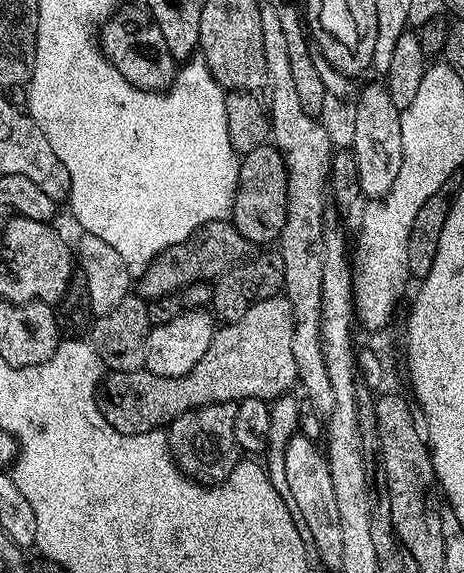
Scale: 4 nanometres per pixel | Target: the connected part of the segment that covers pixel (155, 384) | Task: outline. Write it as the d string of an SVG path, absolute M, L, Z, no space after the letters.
M285 295L264 299L256 303L256 307L244 311L240 319L215 328L208 351L204 351L200 363L196 363L188 375L161 377L147 373L145 368L127 373L107 372L98 391L100 411L116 431L140 435L169 426L180 415L205 405L225 401L237 403L245 397L273 402L287 396L290 388L299 384L296 359L292 356L293 330L290 300Z

